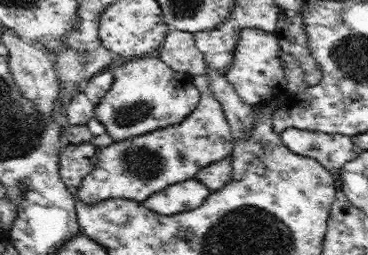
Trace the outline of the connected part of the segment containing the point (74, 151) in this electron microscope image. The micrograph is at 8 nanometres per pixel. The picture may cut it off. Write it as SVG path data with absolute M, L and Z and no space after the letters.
M92 142L69 144L60 153L60 174L67 186L78 189L88 173L96 173L97 146Z

